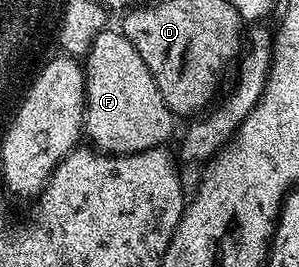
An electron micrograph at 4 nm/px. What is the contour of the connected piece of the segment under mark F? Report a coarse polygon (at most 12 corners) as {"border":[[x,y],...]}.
{"border":[[126,35],[86,49],[84,124],[95,149],[165,145],[173,112]]}

